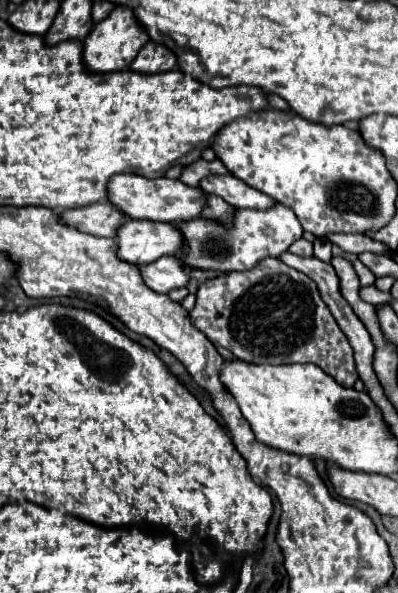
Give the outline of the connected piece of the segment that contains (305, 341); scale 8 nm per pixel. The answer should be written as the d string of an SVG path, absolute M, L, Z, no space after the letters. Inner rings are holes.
M266 258L252 270L220 274L200 284L190 320L210 342L220 344L244 362L312 362L346 388L358 380L352 346L320 298L314 280L278 258Z

